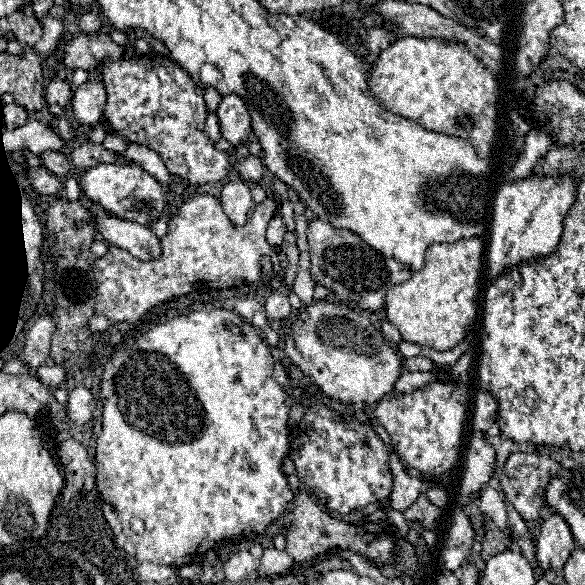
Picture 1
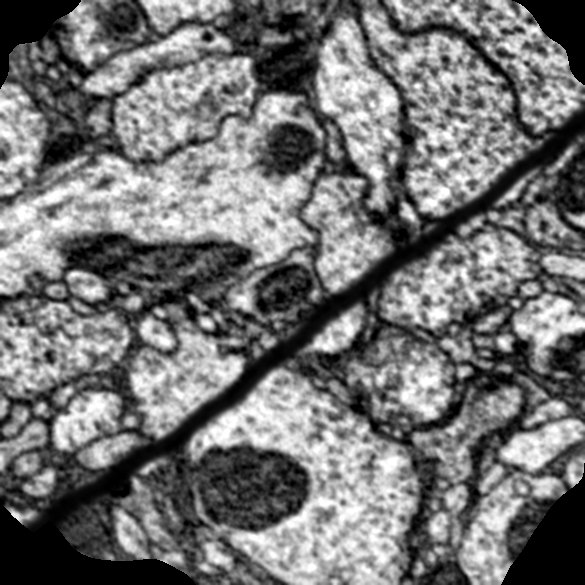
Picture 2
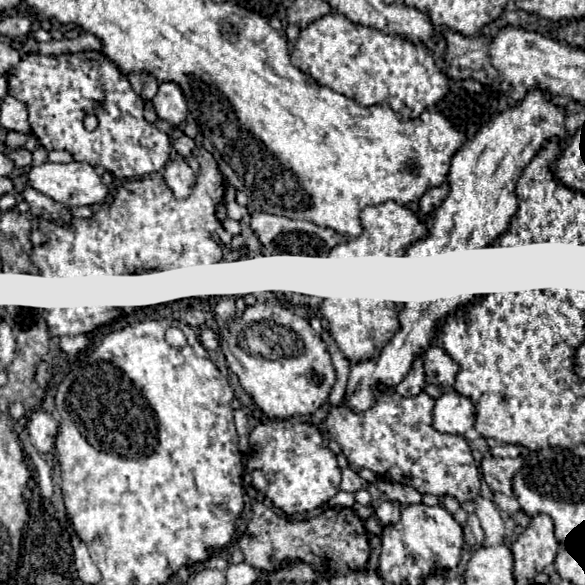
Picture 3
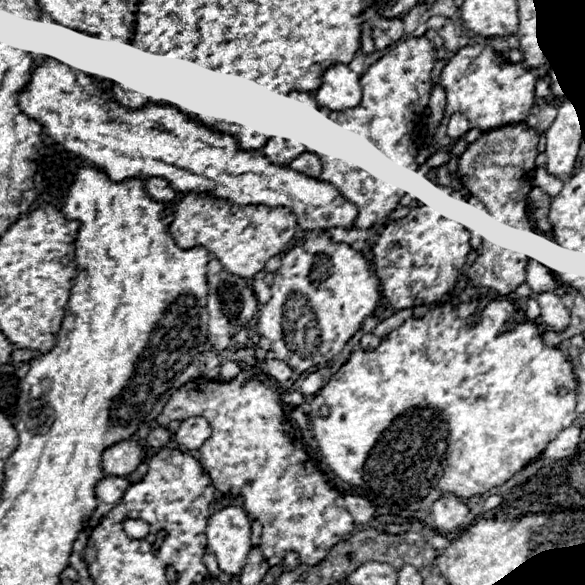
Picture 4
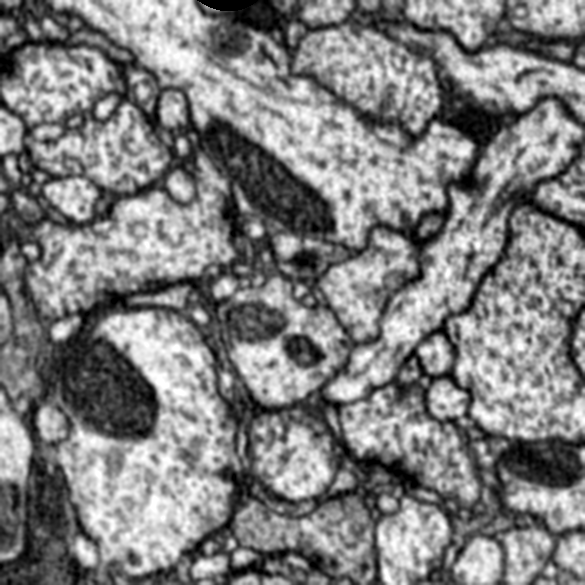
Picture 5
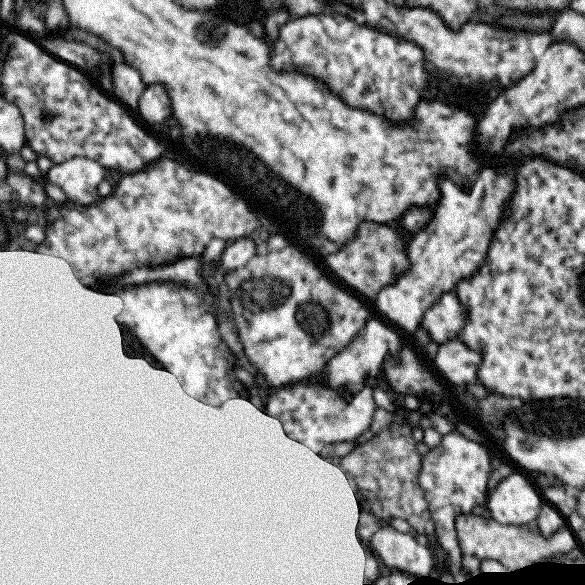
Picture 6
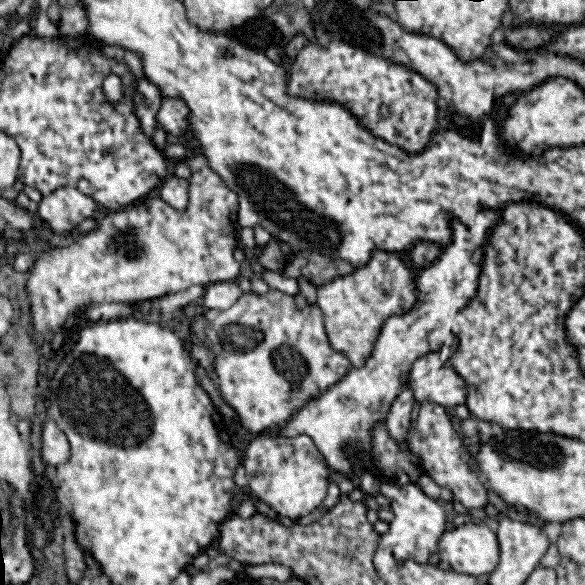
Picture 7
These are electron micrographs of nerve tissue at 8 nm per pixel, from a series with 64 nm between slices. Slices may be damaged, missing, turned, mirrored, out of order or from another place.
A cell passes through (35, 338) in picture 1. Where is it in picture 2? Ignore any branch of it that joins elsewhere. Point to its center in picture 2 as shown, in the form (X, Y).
(132, 538)

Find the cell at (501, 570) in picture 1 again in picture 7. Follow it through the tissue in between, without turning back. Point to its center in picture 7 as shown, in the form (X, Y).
(472, 549)

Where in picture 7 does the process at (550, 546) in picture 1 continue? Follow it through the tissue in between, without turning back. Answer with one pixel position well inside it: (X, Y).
(523, 546)

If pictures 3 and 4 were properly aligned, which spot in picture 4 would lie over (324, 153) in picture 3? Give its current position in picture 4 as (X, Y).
(132, 301)

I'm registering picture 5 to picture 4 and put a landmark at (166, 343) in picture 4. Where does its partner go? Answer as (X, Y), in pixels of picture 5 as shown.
(274, 185)

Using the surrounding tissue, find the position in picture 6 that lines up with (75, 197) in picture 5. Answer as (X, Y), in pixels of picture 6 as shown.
(82, 178)

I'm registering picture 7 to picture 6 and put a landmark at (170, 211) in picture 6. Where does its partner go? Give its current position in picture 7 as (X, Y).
(156, 251)

